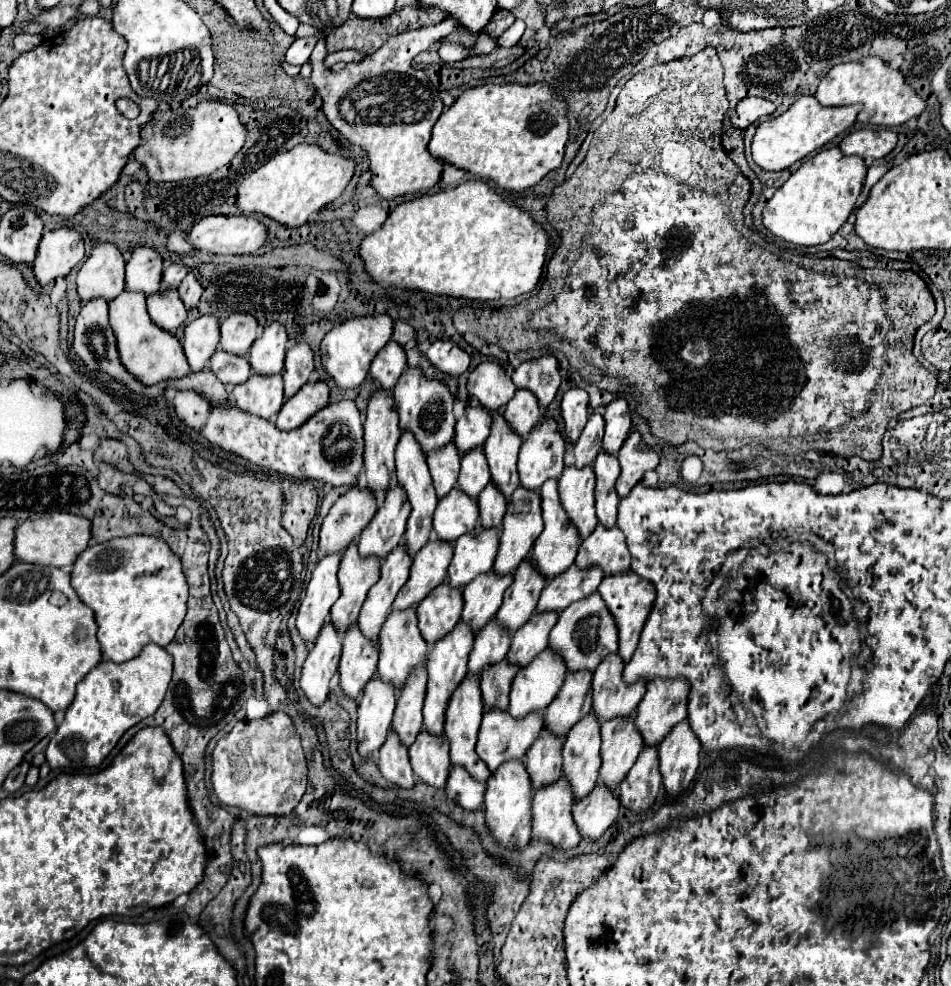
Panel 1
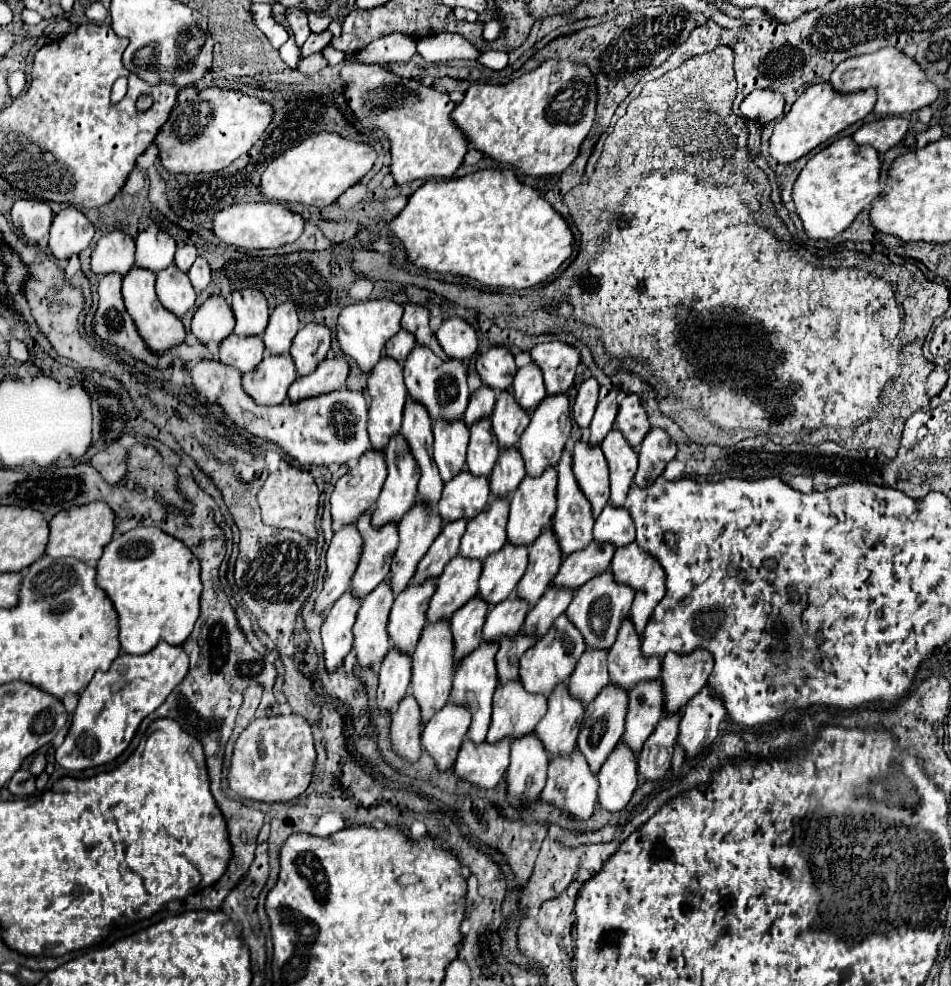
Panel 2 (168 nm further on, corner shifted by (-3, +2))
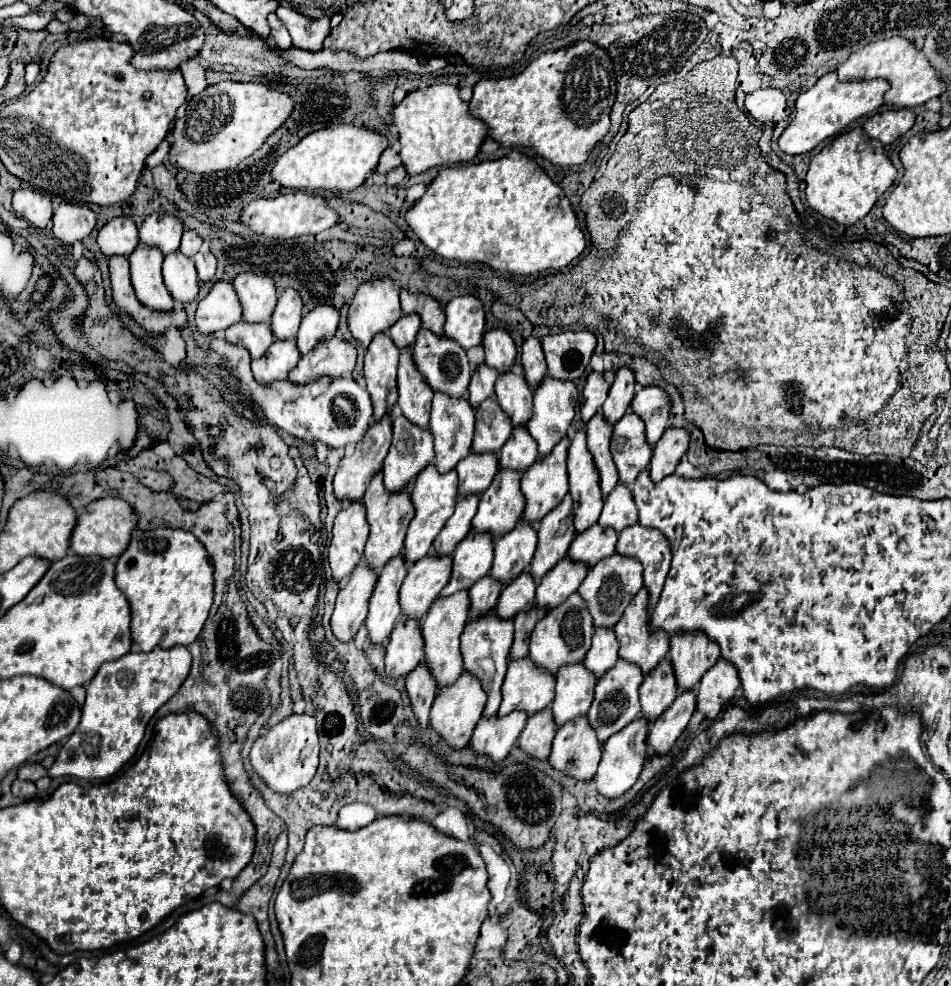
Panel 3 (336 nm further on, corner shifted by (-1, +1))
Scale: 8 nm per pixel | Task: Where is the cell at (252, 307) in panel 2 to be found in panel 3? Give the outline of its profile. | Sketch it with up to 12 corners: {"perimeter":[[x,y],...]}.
{"perimeter":[[240,273],[232,285],[242,321],[268,323],[276,287],[266,275]]}

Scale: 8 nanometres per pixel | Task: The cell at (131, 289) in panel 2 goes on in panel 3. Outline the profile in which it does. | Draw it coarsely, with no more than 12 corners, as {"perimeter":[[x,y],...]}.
{"perimeter":[[136,247],[128,257],[136,299],[158,313],[174,307],[162,255]]}

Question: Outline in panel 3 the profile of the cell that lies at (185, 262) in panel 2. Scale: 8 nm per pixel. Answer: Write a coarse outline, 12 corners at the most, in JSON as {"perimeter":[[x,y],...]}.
{"perimeter":[[184,231],[180,251],[194,257],[202,239],[194,231]]}

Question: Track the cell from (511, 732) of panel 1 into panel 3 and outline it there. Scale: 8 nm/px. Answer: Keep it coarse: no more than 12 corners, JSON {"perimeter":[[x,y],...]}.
{"perimeter":[[526,657],[508,665],[498,717],[550,707],[554,675]]}

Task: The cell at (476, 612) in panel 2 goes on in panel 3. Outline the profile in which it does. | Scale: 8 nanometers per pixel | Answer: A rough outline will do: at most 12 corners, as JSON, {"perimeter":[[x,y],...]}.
{"perimeter":[[488,575],[468,589],[470,619],[490,613],[502,587]]}

